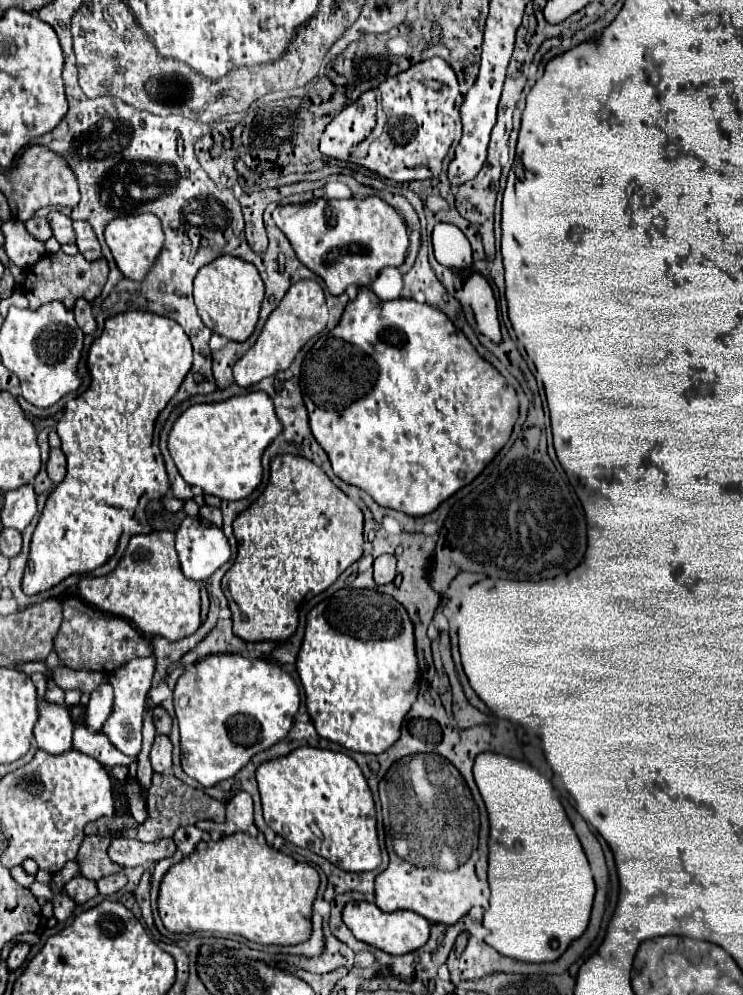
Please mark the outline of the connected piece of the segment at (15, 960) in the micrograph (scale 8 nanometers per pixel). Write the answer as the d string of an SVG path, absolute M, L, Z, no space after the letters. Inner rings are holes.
M15 944L11 948L9 956L7 956L7 968L9 970L17 970L25 962L27 954L29 954L29 944Z

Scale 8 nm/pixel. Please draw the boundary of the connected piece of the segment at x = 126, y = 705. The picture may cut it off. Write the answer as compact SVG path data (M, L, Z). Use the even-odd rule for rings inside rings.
M149 656L131 660L129 664L121 666L109 676L109 684L115 688L115 706L109 720L103 726L103 732L109 736L113 746L127 756L137 756L141 752L141 720L145 710L145 698L152 685L153 672L155 672L155 656Z

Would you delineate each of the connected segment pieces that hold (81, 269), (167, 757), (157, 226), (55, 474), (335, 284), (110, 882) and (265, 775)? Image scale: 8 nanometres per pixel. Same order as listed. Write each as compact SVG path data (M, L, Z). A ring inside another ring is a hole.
M59 250L57 254L45 254L35 266L31 266L27 270L23 292L29 300L31 310L37 310L41 304L47 304L53 300L59 300L67 308L73 308L77 298L85 298L89 302L95 300L107 282L107 274L109 274L109 266L107 266L105 258L89 262L81 254L67 256L65 252Z
M155 736L153 748L151 748L151 764L153 770L159 774L165 774L171 770L171 752L173 752L173 744L169 740L169 736Z
M139 214L139 216L127 216L127 218L115 218L109 222L109 226L105 228L105 242L119 266L119 270L123 272L125 278L129 280L143 280L149 270L153 268L161 248L163 248L163 228L161 228L161 220L153 214Z
M51 448L51 454L49 454L49 462L47 462L47 474L49 478L53 480L53 484L59 484L65 476L65 468L67 466L67 460L65 460L65 454L61 448Z
M379 196L363 200L317 198L317 202L309 204L279 206L273 220L289 238L297 258L325 280L333 296L343 294L347 286L369 286L385 266L401 266L409 248L403 218Z
M113 874L113 876L105 876L97 882L97 888L99 888L99 894L103 896L111 896L115 892L119 892L123 886L127 884L127 878L123 874Z
M301 746L283 758L263 762L257 770L257 782L265 822L287 842L309 848L347 872L367 872L381 864L375 802L357 762L349 756ZM311 824L319 826L323 840L311 832Z

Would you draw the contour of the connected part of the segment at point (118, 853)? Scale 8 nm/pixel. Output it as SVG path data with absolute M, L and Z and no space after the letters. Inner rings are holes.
M111 838L107 854L115 864L123 868L135 868L145 862L159 862L163 858L169 858L175 854L175 850L177 848L171 838L153 844L145 844L141 840L129 840L129 838Z

